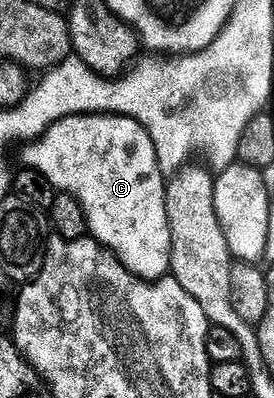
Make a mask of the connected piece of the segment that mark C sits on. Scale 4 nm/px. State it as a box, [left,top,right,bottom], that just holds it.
[26,114,170,280]

